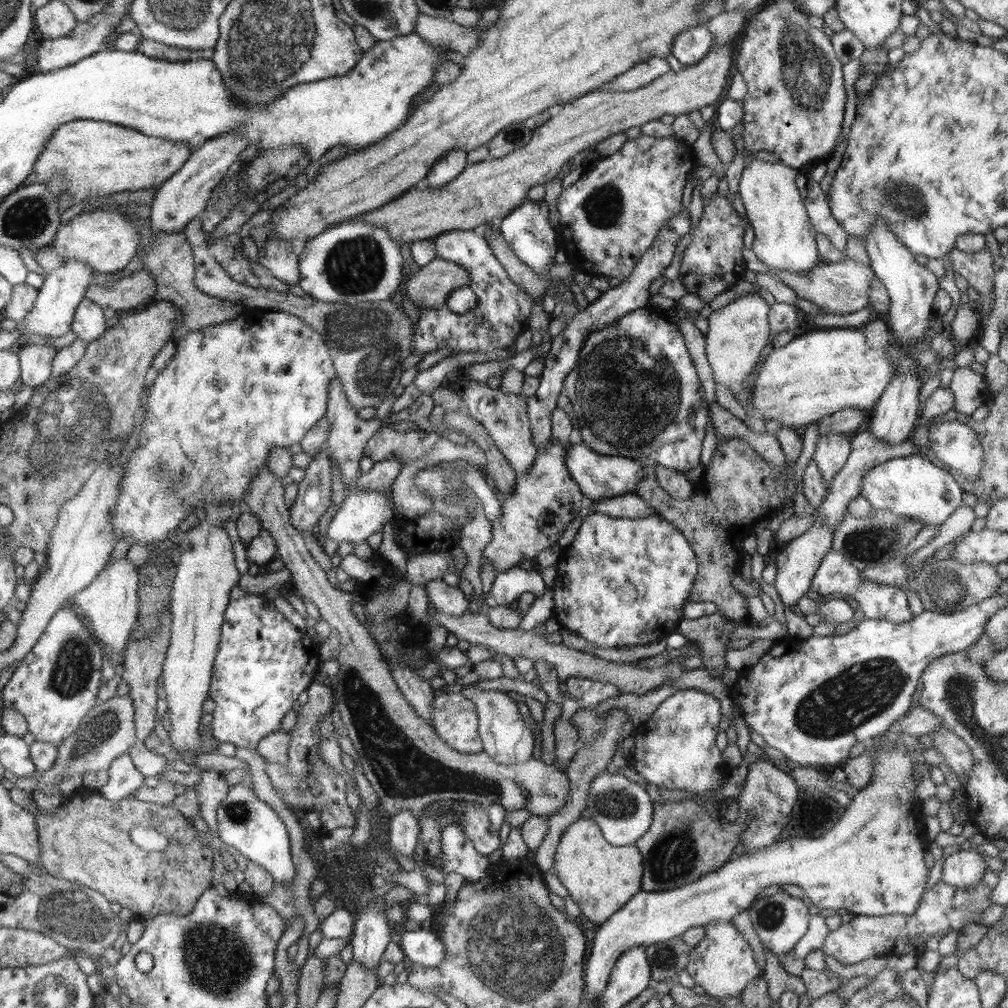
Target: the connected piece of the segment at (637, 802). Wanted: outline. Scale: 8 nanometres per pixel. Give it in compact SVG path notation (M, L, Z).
M604 772L590 783L587 810L604 839L613 846L635 845L653 821L653 803L646 789L619 773Z

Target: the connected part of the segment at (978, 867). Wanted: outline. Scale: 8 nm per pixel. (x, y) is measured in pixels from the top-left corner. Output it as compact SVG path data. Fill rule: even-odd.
M973 849L960 850L944 860L941 881L956 888L974 888L982 883L987 860Z

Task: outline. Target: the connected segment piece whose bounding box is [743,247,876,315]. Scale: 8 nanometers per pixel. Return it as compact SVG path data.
M743 247L743 257L746 263L746 270L752 270L755 273L761 272L764 274L776 274L780 280L792 288L796 292L797 296L810 300L810 302L825 309L828 313L834 314L850 314L858 312L858 310L870 306L869 304L869 286L873 281L875 272L862 263L856 263L852 259L848 258L842 262L828 263L820 262L818 266L810 269L807 273L793 273L783 271L780 269L770 268L767 264L764 264L753 253L753 250L747 247Z

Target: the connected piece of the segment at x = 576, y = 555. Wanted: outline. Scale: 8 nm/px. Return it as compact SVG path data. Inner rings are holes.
M592 513L586 516L570 545L561 550L557 575L551 589L554 593L553 618L559 622L561 630L572 631L598 648L623 648L625 646L644 646L662 641L676 633L678 622L683 617L684 605L689 602L690 593L697 575L697 558L686 537L669 521L658 514L642 518L614 518L613 516Z

